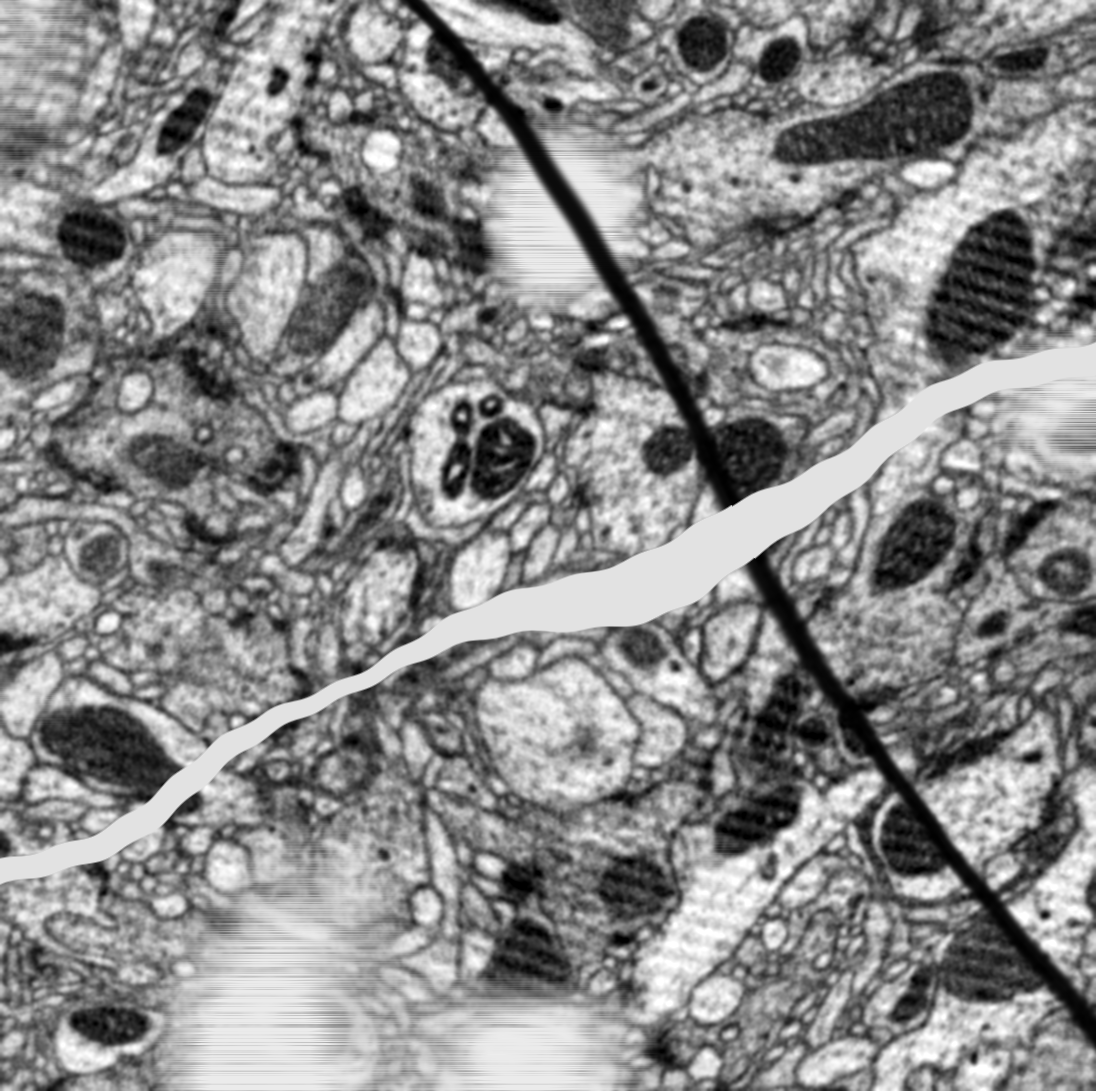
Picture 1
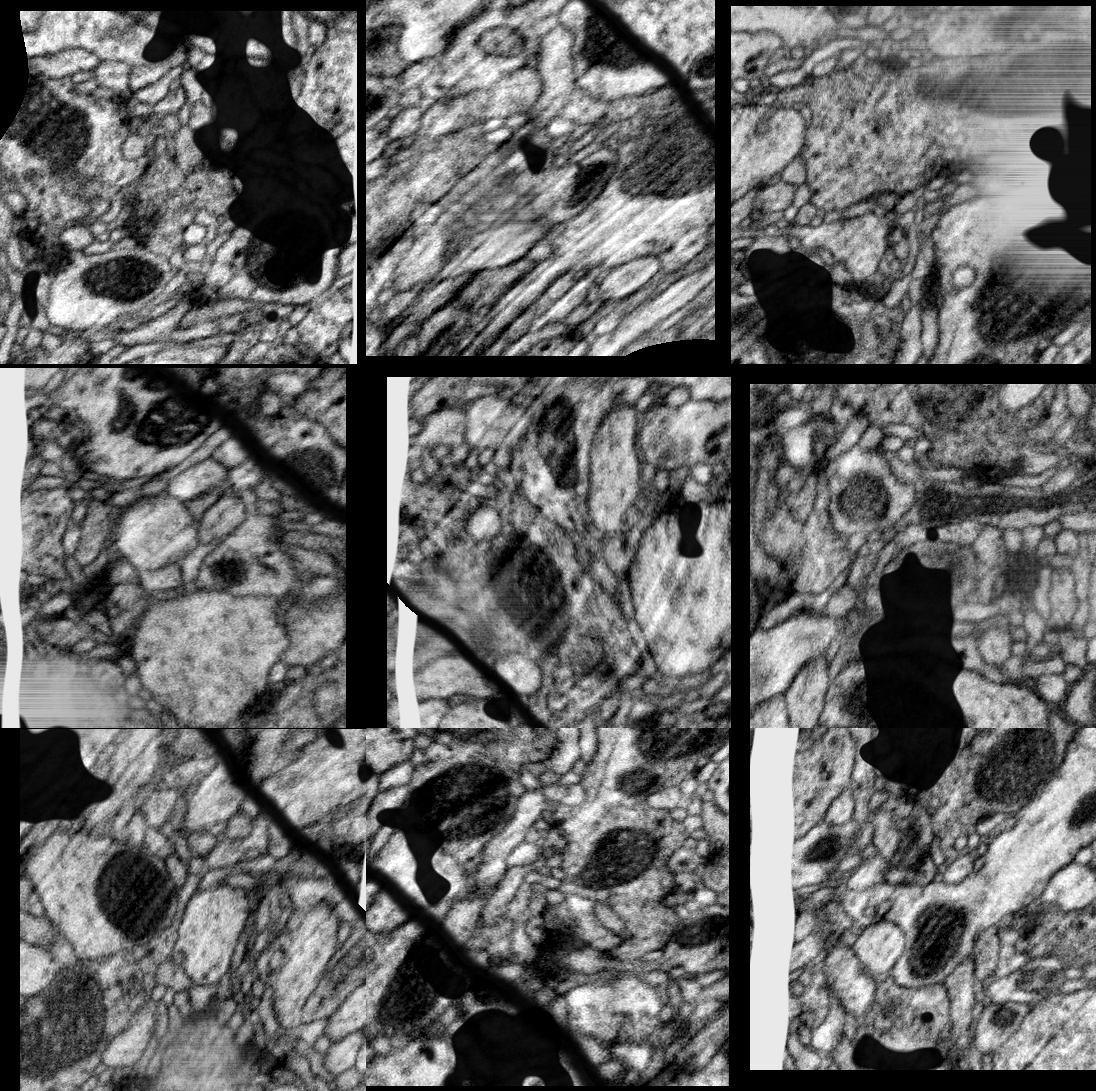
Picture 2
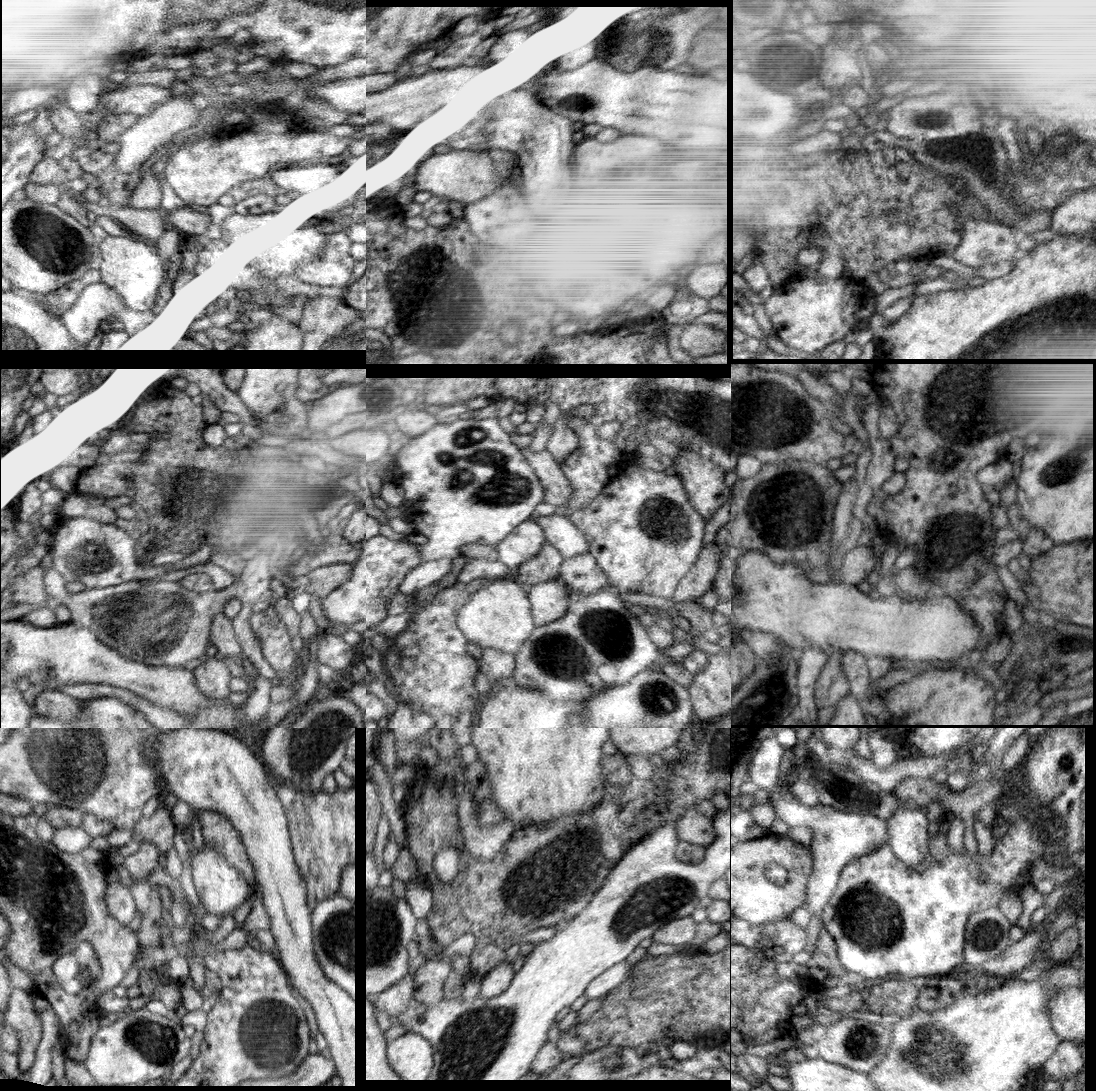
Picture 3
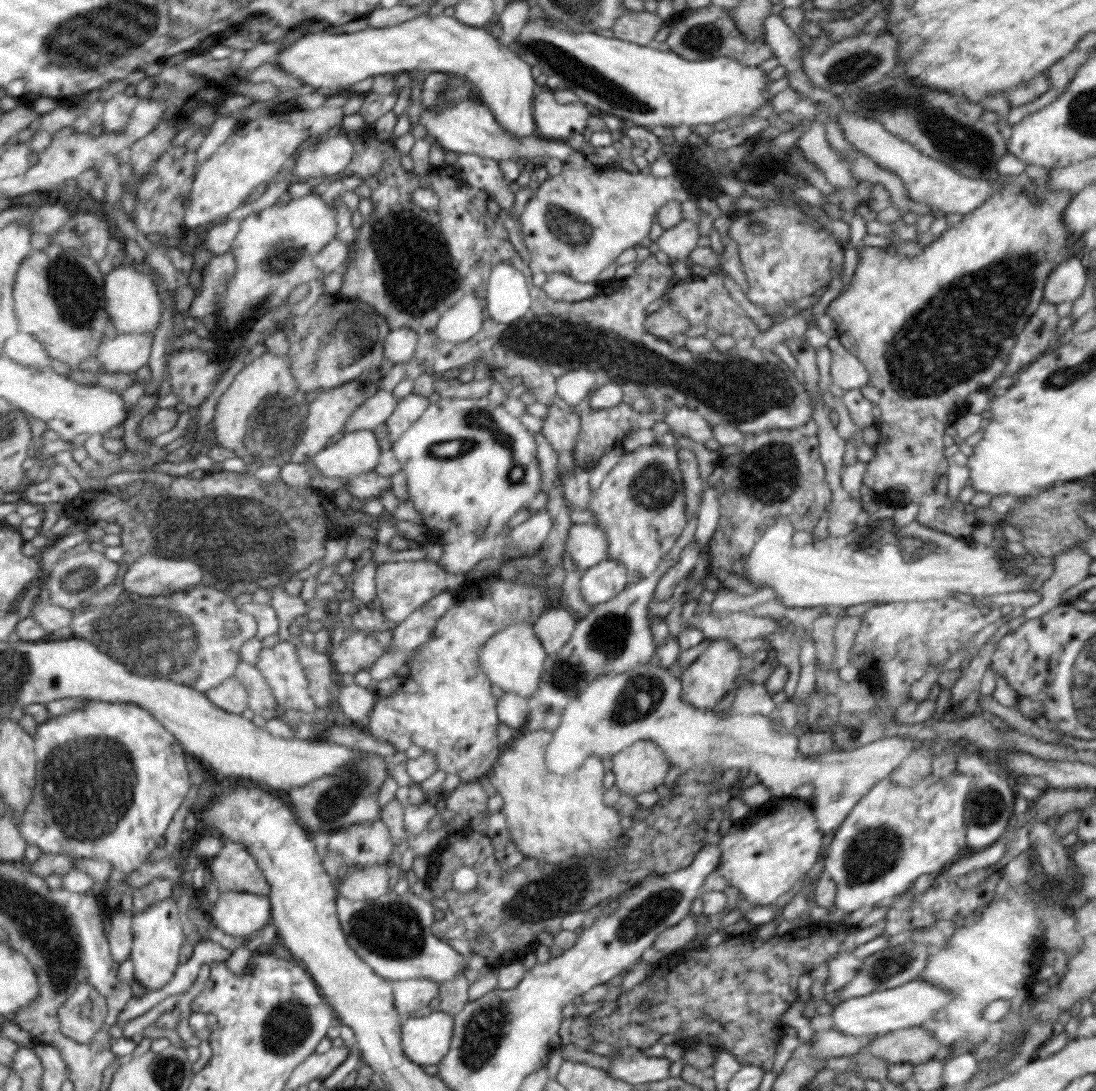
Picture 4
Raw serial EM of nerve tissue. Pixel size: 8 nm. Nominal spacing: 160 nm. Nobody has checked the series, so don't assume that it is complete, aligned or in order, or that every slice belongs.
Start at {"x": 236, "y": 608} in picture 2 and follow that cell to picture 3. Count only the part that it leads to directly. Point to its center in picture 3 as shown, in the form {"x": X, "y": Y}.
{"x": 542, "y": 746}

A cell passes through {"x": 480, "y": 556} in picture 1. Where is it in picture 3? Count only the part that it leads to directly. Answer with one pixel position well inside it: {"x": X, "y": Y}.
{"x": 498, "y": 619}

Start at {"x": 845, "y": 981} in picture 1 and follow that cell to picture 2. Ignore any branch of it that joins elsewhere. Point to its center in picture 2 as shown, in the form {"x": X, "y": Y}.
{"x": 424, "y": 263}

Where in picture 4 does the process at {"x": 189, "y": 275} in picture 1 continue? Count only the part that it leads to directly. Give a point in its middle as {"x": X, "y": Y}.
{"x": 132, "y": 301}

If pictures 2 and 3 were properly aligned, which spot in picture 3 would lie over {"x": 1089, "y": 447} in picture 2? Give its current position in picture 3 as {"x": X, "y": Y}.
{"x": 312, "y": 513}

